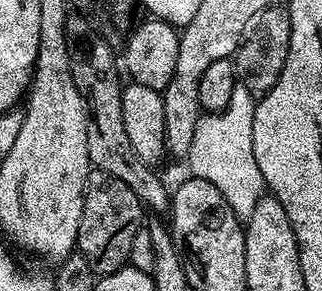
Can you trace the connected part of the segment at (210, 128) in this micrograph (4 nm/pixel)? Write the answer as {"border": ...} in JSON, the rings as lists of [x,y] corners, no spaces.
{"border":[[[238,84],[224,110],[202,113],[199,124],[195,124],[195,138],[187,155],[188,173],[215,184],[223,200],[231,204],[235,216],[242,220],[249,219],[251,212],[255,212],[255,204],[267,194],[263,172],[259,172],[259,164],[255,164],[255,148],[251,144],[254,105],[254,94]]]}

